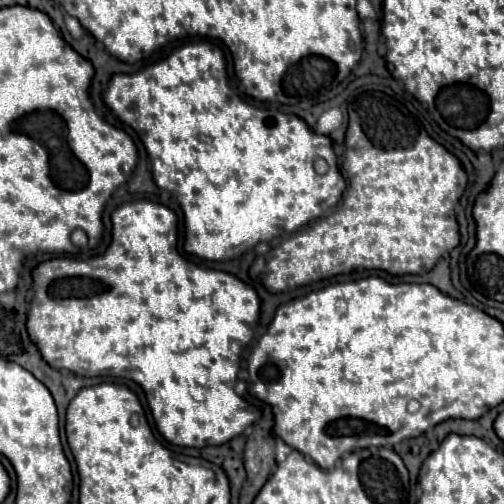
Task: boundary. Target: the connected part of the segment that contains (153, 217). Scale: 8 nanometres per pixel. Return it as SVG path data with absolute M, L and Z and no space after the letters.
M143 200L129 202L129 204L123 204L121 208L117 208L113 212L111 220L113 220L113 242L103 256L95 256L89 260L53 258L53 260L39 264L33 270L35 296L31 300L29 318L27 318L27 330L31 330L31 338L35 338L35 342L39 342L39 350L43 350L43 358L47 358L47 362L51 362L51 366L55 366L55 368L67 368L79 376L99 376L99 374L111 374L111 376L121 374L123 376L125 374L131 380L135 380L137 384L141 384L141 388L145 390L149 408L153 412L155 424L157 424L159 432L163 434L163 438L169 440L171 444L189 446L189 448L205 448L205 446L229 442L231 438L239 436L247 426L251 426L253 422L257 422L261 418L261 410L257 406L249 404L245 398L241 398L235 392L239 364L241 364L241 352L253 340L253 326L259 322L259 314L261 314L261 298L259 298L257 290L253 286L241 282L233 274L199 268L197 264L189 262L187 258L183 262L183 256L177 250L177 214L163 204L143 202Z

